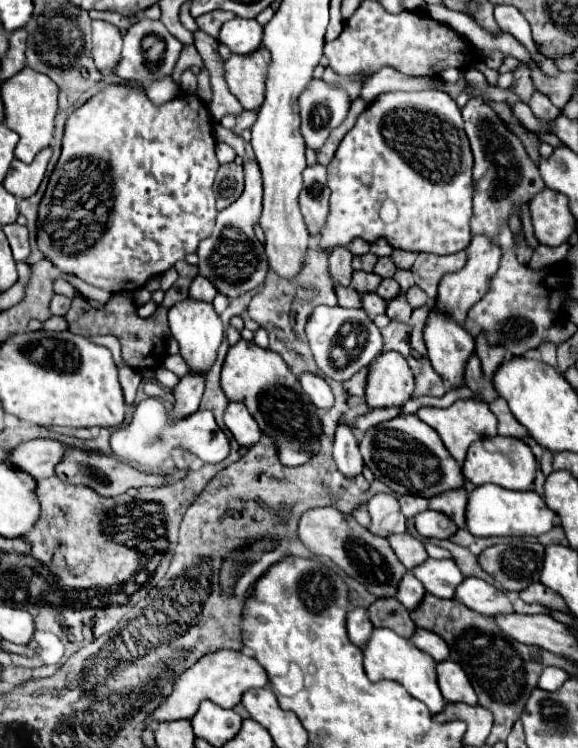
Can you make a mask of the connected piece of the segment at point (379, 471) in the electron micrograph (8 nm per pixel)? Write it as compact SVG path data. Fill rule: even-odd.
M397 415L387 423L379 423L363 435L359 447L373 475L399 495L423 495L431 499L445 491L471 489L467 479L463 479L461 465L451 459L451 453L443 447L433 427L423 423L417 415Z

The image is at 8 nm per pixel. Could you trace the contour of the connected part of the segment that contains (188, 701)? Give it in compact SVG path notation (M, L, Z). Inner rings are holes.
M215 651L211 655L203 655L203 659L199 659L195 665L191 665L191 669L183 671L183 675L177 675L177 679L173 679L173 691L171 695L163 697L163 703L147 715L147 725L155 723L163 723L163 721L177 721L177 719L191 719L195 715L195 711L199 709L203 699L209 699L213 703L217 703L223 709L233 709L239 701L241 695L253 687L265 687L269 681L265 669L247 653L243 651Z

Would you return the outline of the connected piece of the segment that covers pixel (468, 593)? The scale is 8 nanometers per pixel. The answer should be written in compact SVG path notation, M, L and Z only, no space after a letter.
M465 577L463 583L457 587L455 597L467 605L469 609L481 615L497 615L497 613L513 613L511 601L505 591L489 585L483 579Z

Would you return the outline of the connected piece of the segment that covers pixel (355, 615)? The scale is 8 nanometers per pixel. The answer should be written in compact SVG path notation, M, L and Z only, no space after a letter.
M353 609L347 615L347 631L349 631L349 639L357 645L357 647L365 647L367 639L371 637L371 621L367 619L367 611L365 609Z

